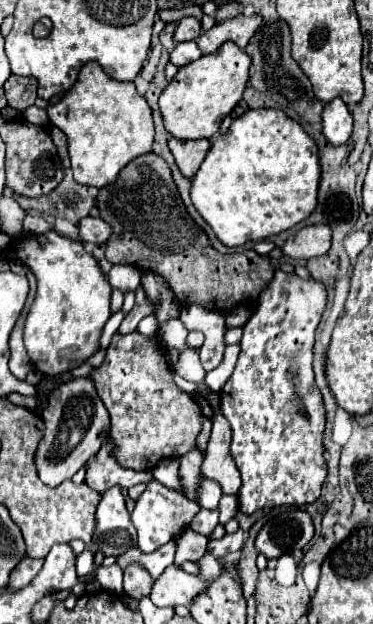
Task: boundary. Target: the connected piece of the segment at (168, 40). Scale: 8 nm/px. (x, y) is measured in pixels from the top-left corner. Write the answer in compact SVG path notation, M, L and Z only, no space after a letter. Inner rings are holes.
M169 23L169 25L167 25L163 31L161 31L161 35L159 35L159 39L161 39L161 43L163 43L163 47L165 47L167 51L173 51L173 49L175 49L173 29L175 29L175 25L173 25L173 23Z

